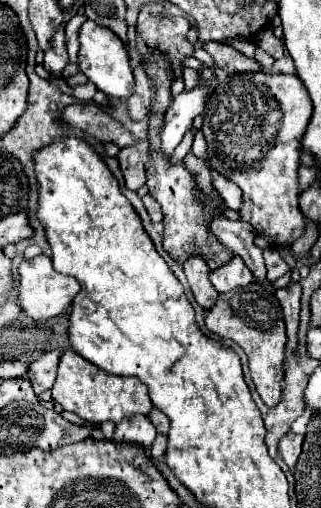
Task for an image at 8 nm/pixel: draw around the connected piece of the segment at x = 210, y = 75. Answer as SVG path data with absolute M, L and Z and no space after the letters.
M202 68L202 70L198 70L198 76L200 76L200 82L192 90L180 92L172 100L172 104L164 116L164 128L162 128L160 136L162 136L162 150L166 154L174 152L174 148L180 144L182 136L192 128L194 118L200 116L204 110L206 94L208 94L216 74L212 68Z

